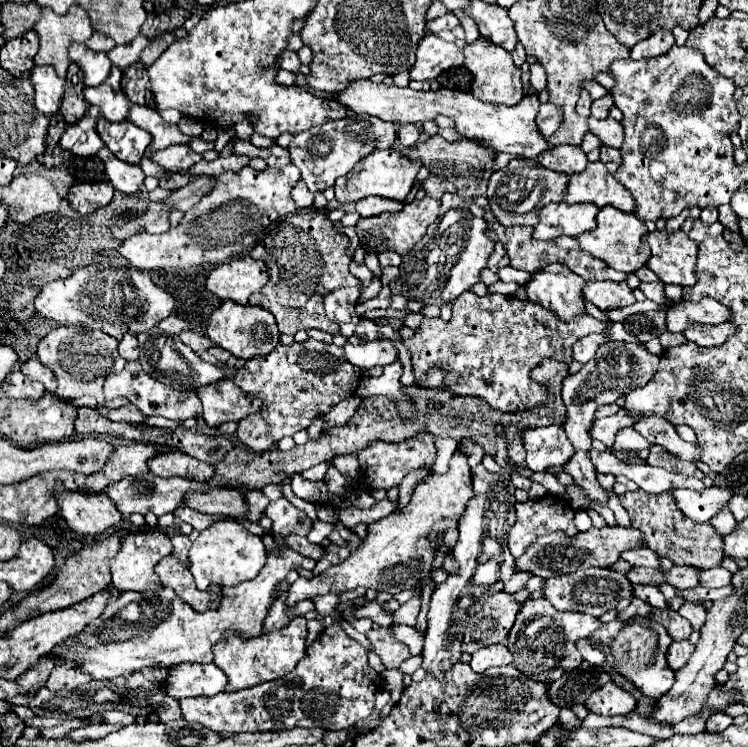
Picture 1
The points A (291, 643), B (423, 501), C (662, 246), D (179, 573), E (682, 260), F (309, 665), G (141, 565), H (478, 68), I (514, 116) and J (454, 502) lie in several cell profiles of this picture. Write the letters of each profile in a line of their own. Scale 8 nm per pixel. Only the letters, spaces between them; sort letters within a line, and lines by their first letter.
A
B J
C E
D
F
G
H
I

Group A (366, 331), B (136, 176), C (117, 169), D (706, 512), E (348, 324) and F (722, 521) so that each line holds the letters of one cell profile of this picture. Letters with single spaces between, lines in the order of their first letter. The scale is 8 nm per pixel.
A
B C
D
E
F

